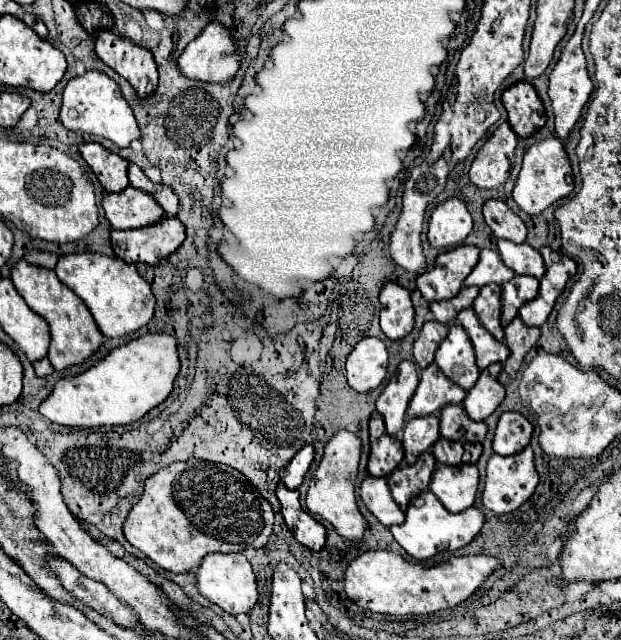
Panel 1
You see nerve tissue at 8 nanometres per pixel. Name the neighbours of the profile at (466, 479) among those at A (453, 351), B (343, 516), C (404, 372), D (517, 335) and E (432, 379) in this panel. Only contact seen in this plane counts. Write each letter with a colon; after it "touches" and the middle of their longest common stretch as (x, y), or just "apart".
A: apart
B: apart
C: apart
D: apart
E: apart

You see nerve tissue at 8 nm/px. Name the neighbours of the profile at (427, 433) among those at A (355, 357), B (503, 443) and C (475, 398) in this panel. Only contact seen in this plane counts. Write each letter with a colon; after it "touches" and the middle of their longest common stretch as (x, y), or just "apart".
A: apart
B: apart
C: apart

